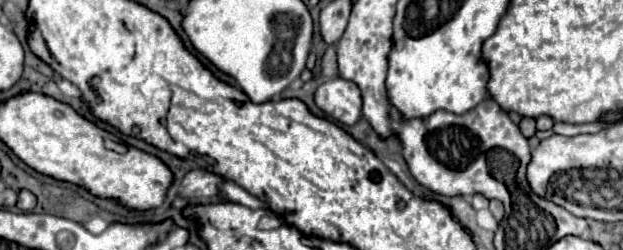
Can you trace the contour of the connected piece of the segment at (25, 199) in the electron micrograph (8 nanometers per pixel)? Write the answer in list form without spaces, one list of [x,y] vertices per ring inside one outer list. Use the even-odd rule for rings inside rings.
[[[21,190],[19,192],[19,200],[17,200],[17,208],[19,210],[31,212],[35,208],[35,204],[37,204],[37,198],[35,198],[33,192],[29,192],[29,190]]]

